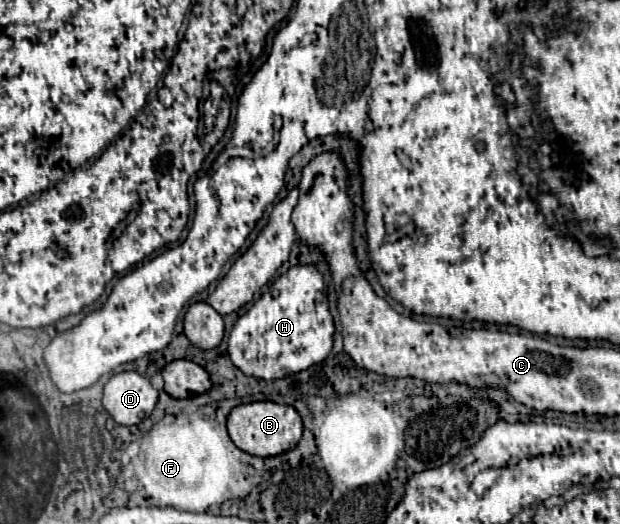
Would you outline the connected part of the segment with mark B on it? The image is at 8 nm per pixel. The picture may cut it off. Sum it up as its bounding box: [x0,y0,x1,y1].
[227,401,303,457]

